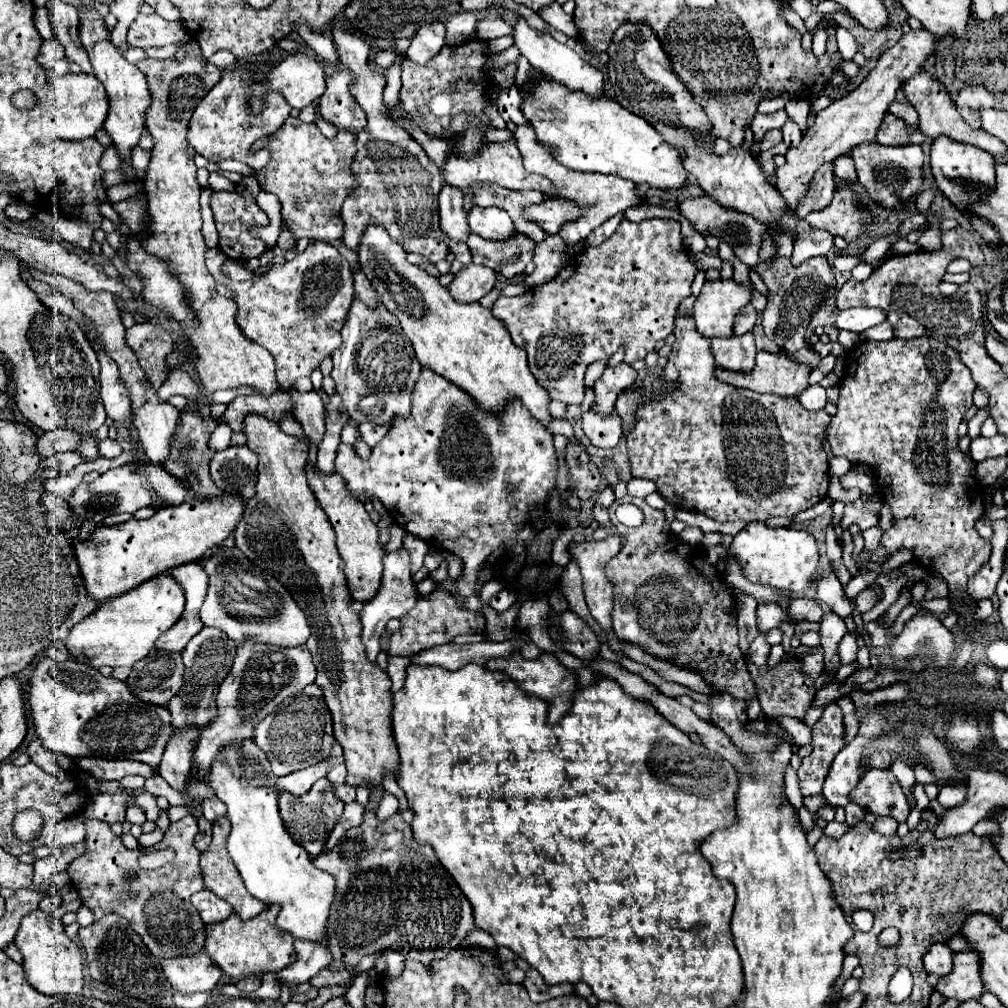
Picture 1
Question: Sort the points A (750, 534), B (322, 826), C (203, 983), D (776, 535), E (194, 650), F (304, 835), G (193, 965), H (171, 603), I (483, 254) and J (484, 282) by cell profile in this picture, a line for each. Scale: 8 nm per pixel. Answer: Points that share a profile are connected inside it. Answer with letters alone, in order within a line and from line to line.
A D
B F
C G
E
H
I
J

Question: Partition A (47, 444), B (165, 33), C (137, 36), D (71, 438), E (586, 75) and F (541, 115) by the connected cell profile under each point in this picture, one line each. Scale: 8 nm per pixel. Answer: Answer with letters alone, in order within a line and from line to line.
A D
B C
E
F

